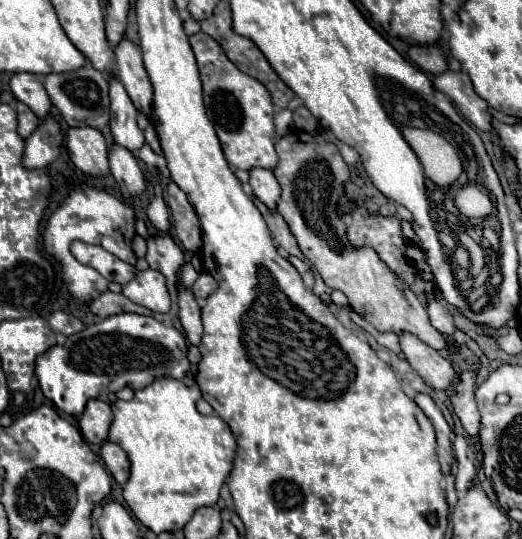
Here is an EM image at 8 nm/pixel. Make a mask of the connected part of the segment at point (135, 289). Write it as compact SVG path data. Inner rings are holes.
M140 271L134 281L124 285L124 295L138 305L148 307L156 313L170 311L170 293L166 289L166 279L160 271Z

